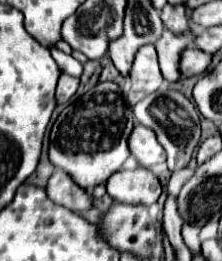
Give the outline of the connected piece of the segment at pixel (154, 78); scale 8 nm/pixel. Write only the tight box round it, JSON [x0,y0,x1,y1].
[130,44,162,94]

